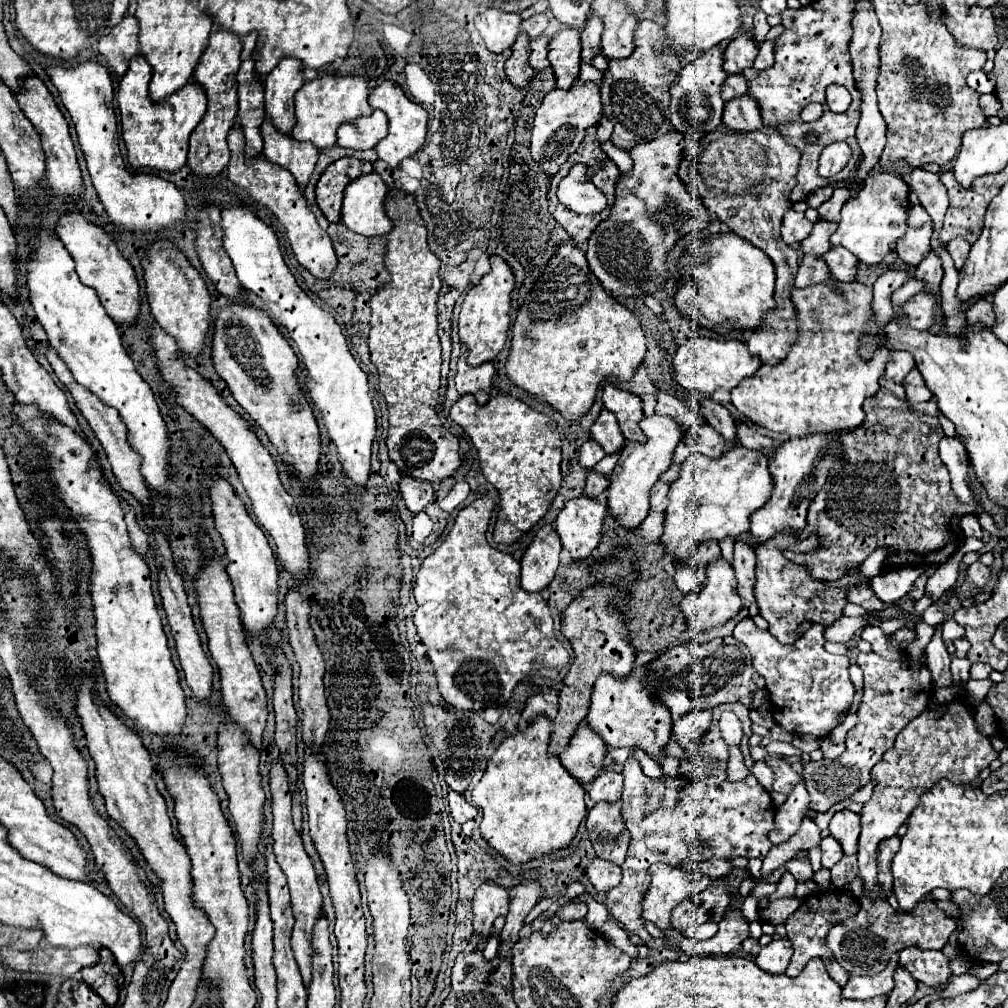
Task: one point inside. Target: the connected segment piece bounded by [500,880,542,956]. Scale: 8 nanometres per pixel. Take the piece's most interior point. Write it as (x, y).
(523, 898)

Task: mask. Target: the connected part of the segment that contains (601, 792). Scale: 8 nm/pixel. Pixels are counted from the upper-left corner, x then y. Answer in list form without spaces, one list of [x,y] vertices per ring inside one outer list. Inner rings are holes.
[[[606,770],[606,772],[600,772],[588,792],[588,796],[594,800],[594,802],[600,802],[600,800],[608,800],[608,802],[616,802],[622,794],[622,774],[620,772],[612,772],[612,770]]]

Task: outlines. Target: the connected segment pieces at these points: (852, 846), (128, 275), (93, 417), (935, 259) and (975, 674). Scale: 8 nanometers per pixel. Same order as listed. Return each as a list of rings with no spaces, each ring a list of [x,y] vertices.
[[[840,810],[834,814],[828,830],[830,834],[842,844],[844,854],[856,854],[858,848],[858,836],[860,836],[860,816],[852,810]]]
[[[70,212],[70,214],[62,216],[58,220],[56,234],[64,242],[70,256],[74,258],[80,282],[96,290],[108,316],[124,328],[134,326],[140,316],[140,286],[138,286],[132,264],[118,252],[116,244],[110,240],[110,236],[102,228],[98,228],[92,222],[88,222],[86,218],[82,218],[78,212]]]
[[[48,348],[48,350],[46,350],[46,356],[48,356],[48,362],[52,364],[52,370],[56,372],[58,380],[60,380],[60,382],[70,390],[70,394],[72,394],[72,398],[74,398],[74,402],[76,402],[78,410],[80,410],[80,412],[82,412],[82,416],[88,420],[88,424],[92,426],[92,430],[94,430],[96,438],[100,440],[102,448],[106,450],[108,460],[110,460],[110,464],[112,464],[112,472],[114,472],[116,480],[120,482],[120,486],[122,486],[124,490],[132,492],[132,494],[134,494],[142,504],[150,506],[150,492],[148,492],[148,486],[146,486],[144,478],[140,476],[140,468],[138,468],[138,466],[140,466],[140,456],[136,456],[136,452],[132,452],[130,444],[124,440],[126,432],[124,432],[124,424],[120,424],[120,414],[118,414],[114,408],[110,408],[110,406],[102,404],[102,402],[100,402],[92,392],[88,392],[84,386],[76,384],[76,380],[74,380],[74,376],[72,376],[72,372],[68,372],[68,366],[66,366],[58,356],[56,356],[56,352],[52,352],[52,348]]]
[[[930,250],[928,256],[916,266],[916,274],[914,276],[920,278],[920,280],[926,280],[926,288],[924,290],[936,292],[936,288],[940,288],[942,274],[944,274],[942,260],[940,260],[940,256],[934,250]]]
[[[974,662],[974,664],[972,664],[972,668],[970,668],[970,678],[976,678],[976,680],[980,680],[980,678],[988,678],[988,676],[990,676],[990,672],[992,672],[990,664]]]

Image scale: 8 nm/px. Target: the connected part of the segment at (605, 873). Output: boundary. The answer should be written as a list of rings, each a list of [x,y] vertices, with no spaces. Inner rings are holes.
[[[596,856],[594,860],[588,862],[586,876],[598,892],[608,892],[608,888],[614,888],[620,882],[622,868],[618,864],[614,864],[612,860],[604,860],[604,858]]]

